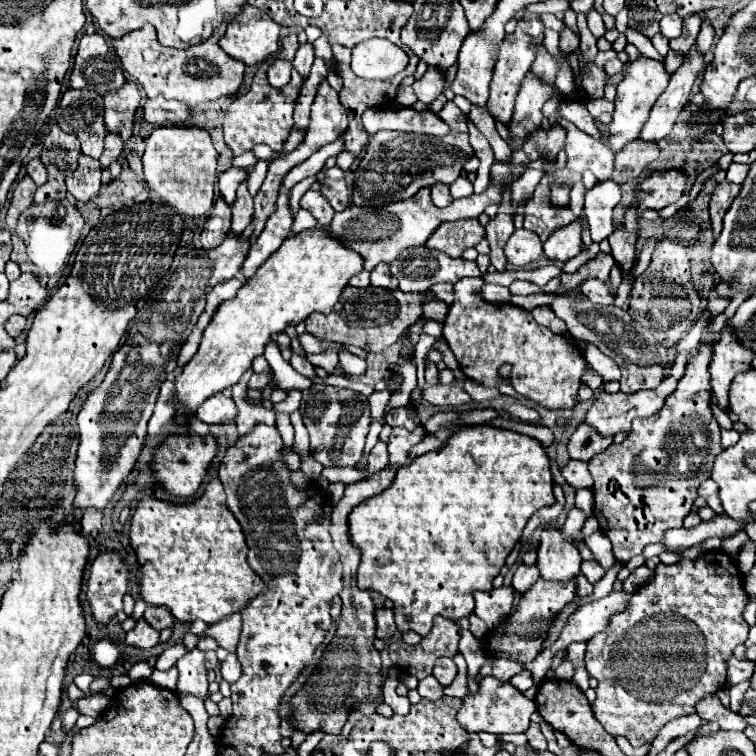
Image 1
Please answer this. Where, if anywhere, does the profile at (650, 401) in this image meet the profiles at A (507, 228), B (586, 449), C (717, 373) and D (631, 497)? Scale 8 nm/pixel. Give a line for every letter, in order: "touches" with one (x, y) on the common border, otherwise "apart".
A: apart
B: touches (595, 431)
C: apart
D: touches (664, 401)

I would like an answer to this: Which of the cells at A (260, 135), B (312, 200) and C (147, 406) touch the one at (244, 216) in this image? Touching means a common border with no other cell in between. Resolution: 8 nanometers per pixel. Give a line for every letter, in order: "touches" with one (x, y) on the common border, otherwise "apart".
A: apart
B: apart
C: touches (235, 236)

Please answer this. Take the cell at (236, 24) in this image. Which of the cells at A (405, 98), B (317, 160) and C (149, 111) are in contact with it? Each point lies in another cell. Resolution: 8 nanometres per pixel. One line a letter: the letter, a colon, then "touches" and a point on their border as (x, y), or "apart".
A: apart
B: apart
C: apart

